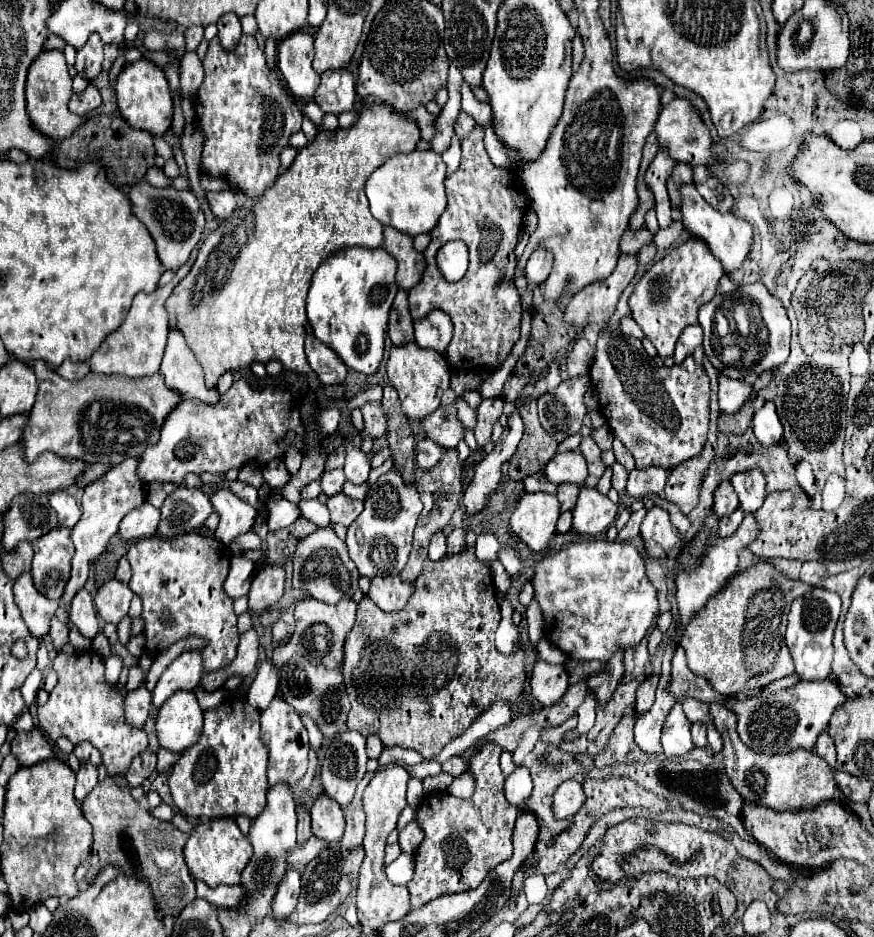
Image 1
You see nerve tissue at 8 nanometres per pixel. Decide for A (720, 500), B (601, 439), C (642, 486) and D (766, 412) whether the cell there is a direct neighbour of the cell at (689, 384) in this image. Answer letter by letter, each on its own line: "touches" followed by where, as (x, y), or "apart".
A: apart
B: touches (610, 429)
C: touches (652, 466)
D: apart

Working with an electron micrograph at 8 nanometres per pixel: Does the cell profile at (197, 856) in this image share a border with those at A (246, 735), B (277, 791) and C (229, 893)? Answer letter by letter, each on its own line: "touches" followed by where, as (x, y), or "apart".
A: touches (217, 817)
B: touches (249, 859)
C: touches (215, 886)

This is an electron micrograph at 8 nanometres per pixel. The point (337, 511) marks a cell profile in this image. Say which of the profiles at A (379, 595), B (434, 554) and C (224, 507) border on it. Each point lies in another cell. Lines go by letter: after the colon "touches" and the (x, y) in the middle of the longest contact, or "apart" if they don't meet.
A: apart
B: apart
C: apart

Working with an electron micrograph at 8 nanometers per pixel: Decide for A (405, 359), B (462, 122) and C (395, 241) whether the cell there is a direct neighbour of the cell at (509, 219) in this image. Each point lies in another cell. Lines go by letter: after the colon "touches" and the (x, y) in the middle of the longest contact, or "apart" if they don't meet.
A: touches (448, 364)
B: touches (469, 131)
C: touches (423, 272)

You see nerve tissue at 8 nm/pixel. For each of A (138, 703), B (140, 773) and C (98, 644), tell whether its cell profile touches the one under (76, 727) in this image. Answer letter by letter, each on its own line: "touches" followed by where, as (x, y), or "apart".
A: touches (126, 717)
B: touches (134, 758)
C: touches (98, 654)

